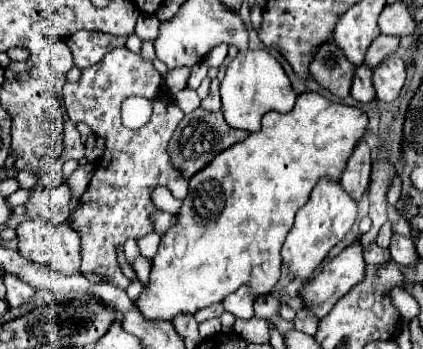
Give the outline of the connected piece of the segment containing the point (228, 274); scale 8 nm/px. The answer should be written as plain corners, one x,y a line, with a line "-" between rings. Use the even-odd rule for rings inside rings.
319,93
299,95
295,107
285,115
263,115
263,127
259,133
251,133
245,141
235,143
189,179
189,193
177,213
177,223
161,235
159,251
151,259
149,281
133,301
141,315
147,321
173,323
181,313
195,315
213,303
221,303
241,285
247,285
253,297
271,293
281,277
281,247
293,225
295,213
307,203
319,177
329,177
333,181
341,177
341,171
353,147
363,137
365,127
367,115
363,111
331,103

